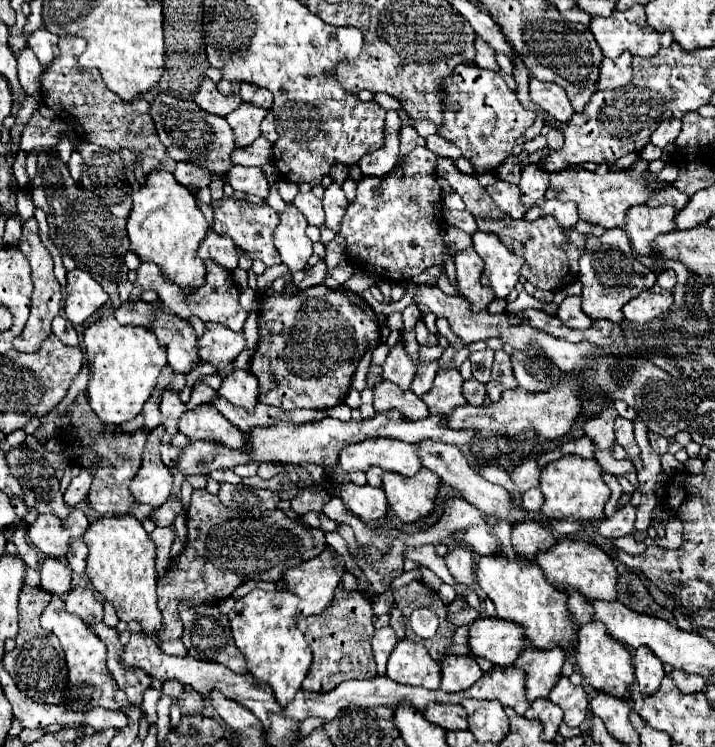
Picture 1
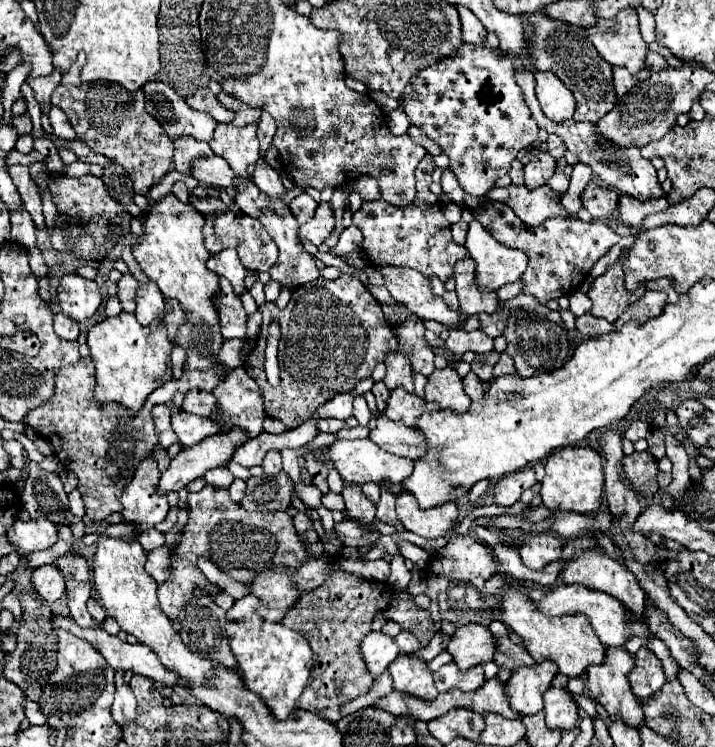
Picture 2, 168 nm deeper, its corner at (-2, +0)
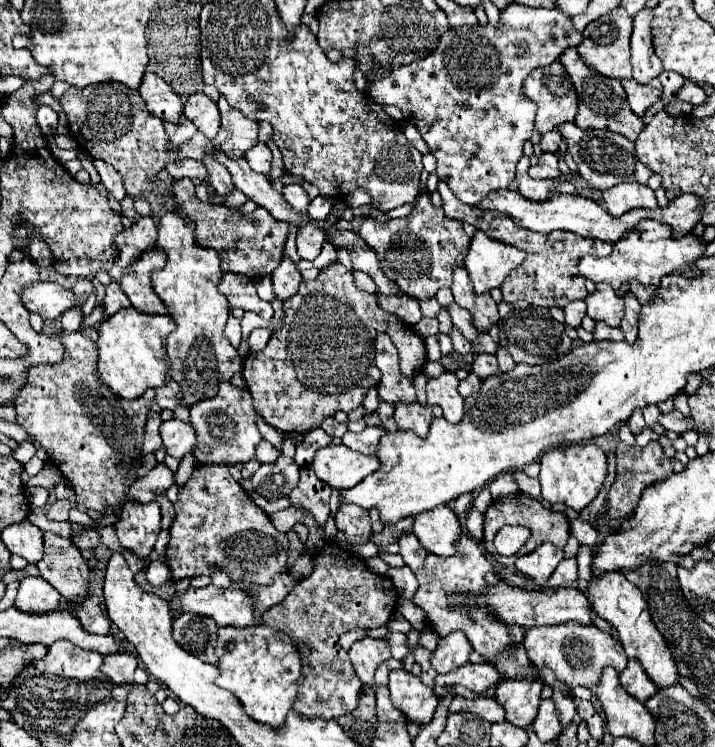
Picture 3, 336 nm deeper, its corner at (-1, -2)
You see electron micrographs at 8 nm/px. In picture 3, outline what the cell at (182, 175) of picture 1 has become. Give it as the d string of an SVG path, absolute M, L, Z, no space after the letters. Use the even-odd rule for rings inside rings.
M183 118L183 126L175 126L171 122L165 122L165 130L167 130L167 136L169 136L169 148L171 150L189 142L191 136L197 132L195 126L191 122L187 122L187 118Z

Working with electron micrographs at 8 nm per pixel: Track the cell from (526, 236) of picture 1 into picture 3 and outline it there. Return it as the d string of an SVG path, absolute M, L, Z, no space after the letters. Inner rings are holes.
M439 182L437 190L443 198L443 210L449 218L469 222L477 230L483 230L489 238L525 250L526 258L522 267L513 270L513 274L501 286L503 300L509 304L525 300L529 304L537 304L537 306L545 306L545 308L551 308L551 306L563 308L571 300L585 298L587 288L585 288L585 276L577 270L579 260L587 254L593 258L603 258L603 256L609 256L613 250L613 244L609 244L609 242L603 242L597 238L583 238L573 232L559 230L559 232L551 232L551 234L539 234L539 232L531 232L527 228L519 228L505 214L499 214L495 210L479 210L477 206L467 206L463 202L459 202L455 198L455 194L451 194L451 188L445 182Z

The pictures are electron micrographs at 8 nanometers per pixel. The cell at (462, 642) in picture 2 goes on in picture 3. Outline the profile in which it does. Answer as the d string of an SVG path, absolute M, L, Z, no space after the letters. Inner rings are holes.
M455 630L449 636L439 640L439 646L431 656L431 666L439 674L447 674L447 672L467 664L471 652L473 652L473 646L467 640L467 636L461 630Z

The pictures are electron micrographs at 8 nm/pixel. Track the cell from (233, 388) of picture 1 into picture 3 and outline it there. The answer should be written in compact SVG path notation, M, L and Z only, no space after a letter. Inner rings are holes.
M223 382L223 386L219 386L217 396L193 404L189 412L191 424L197 432L197 446L193 454L201 464L243 464L255 458L255 446L261 442L261 434L257 428L253 396L247 388Z

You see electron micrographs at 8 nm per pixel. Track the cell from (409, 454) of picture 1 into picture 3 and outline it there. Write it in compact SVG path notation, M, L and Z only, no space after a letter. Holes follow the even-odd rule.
M329 444L313 458L315 474L333 488L351 488L381 466L377 456L365 456L345 444Z

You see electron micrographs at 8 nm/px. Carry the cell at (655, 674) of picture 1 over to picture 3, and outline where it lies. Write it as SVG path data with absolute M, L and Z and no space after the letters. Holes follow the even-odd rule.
M631 658L627 668L621 672L621 686L639 702L645 702L657 692L657 686L647 676L647 672L643 670L641 662L637 662L637 658Z

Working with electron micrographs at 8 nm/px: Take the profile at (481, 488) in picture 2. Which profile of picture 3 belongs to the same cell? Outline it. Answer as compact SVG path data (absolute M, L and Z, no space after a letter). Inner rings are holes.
M463 494L453 502L453 512L455 512L459 518L469 512L469 508L471 508L473 502L473 496L475 496L475 494Z

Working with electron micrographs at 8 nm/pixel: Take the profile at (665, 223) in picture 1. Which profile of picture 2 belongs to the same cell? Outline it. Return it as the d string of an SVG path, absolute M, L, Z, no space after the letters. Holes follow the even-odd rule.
M622 194L620 200L618 200L618 212L620 212L620 220L624 224L628 224L634 234L640 234L644 230L640 230L640 224L644 220L644 216L652 214L652 212L658 212L658 210L666 210L670 204L666 198L660 198L660 200L636 200L632 196L626 196Z

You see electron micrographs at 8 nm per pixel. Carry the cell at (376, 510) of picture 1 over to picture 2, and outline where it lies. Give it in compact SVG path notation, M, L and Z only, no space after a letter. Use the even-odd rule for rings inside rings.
M346 486L342 492L344 498L344 510L346 516L352 520L360 520L360 522L374 522L376 518L376 506L362 494L360 486Z

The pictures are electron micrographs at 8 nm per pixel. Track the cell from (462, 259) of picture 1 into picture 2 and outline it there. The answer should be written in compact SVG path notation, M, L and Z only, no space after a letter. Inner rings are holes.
M468 258L456 262L456 272L454 272L454 282L456 282L456 294L460 300L460 310L466 316L478 314L478 312L486 312L492 314L496 312L498 306L498 296L496 292L482 292L480 288L476 288L474 284L474 266L476 262Z

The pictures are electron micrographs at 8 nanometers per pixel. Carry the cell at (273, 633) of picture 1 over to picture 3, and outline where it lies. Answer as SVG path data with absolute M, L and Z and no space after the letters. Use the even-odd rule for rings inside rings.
M265 624L251 628L221 626L217 630L215 652L221 670L215 684L233 692L253 720L279 728L293 708L297 690L303 682L303 658L291 636Z

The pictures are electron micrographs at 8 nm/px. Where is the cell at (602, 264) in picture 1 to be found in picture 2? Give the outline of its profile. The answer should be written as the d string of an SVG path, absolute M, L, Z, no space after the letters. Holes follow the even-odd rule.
M614 262L606 274L598 276L594 280L594 286L588 292L588 298L592 300L592 310L590 314L596 318L606 318L610 322L616 322L618 316L638 300L638 292L628 292L624 288L624 272L622 272L622 262Z

